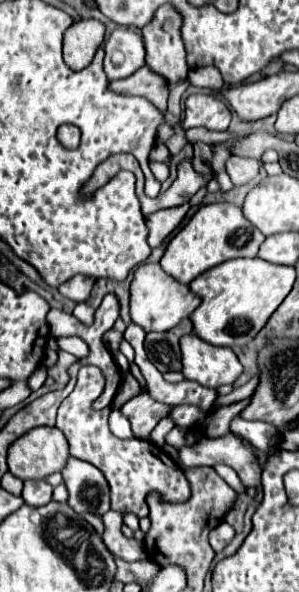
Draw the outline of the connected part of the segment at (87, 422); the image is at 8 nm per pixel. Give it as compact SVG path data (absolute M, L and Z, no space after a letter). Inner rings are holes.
M86 365L78 371L78 383L74 391L62 401L56 427L64 433L70 445L70 455L98 467L110 485L110 509L120 513L136 513L138 517L148 515L146 497L158 493L166 503L184 503L190 499L190 483L184 471L174 463L174 459L156 443L144 439L118 439L108 427L110 409L96 411L84 403L84 389L104 389L104 375L98 367Z

